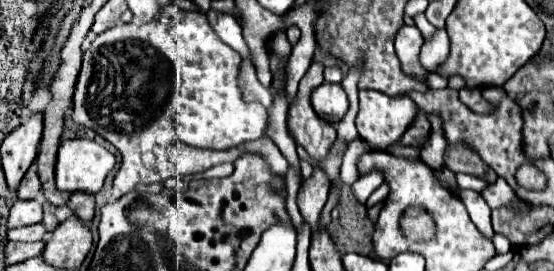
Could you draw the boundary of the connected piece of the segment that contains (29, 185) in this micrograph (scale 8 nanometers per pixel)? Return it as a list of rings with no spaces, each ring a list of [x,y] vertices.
[[[29,170],[29,172],[23,176],[23,180],[21,180],[19,188],[17,188],[17,196],[19,196],[21,200],[33,200],[39,190],[41,190],[41,182],[39,182],[37,172],[35,172],[35,170]]]

